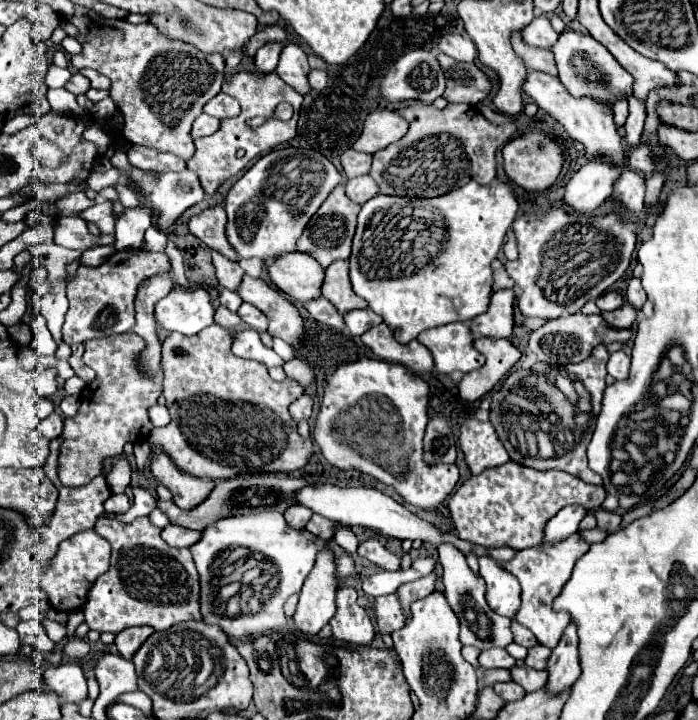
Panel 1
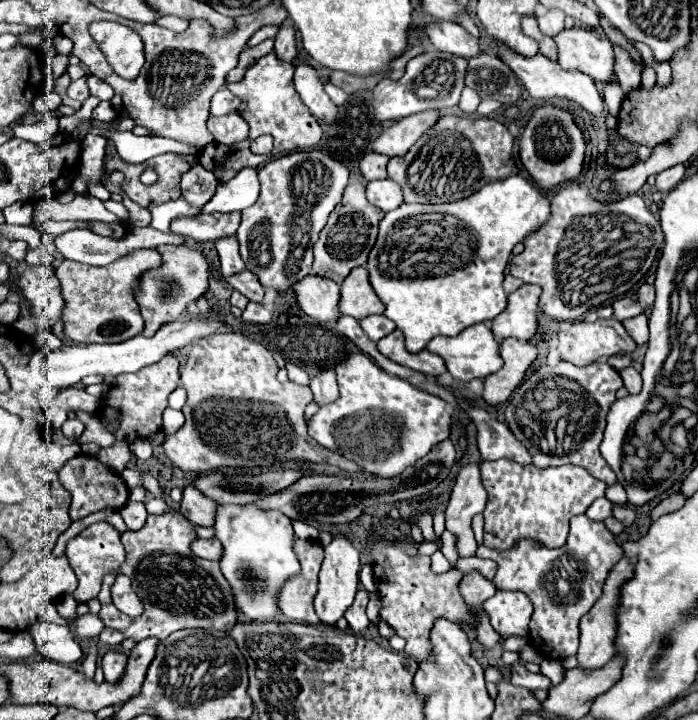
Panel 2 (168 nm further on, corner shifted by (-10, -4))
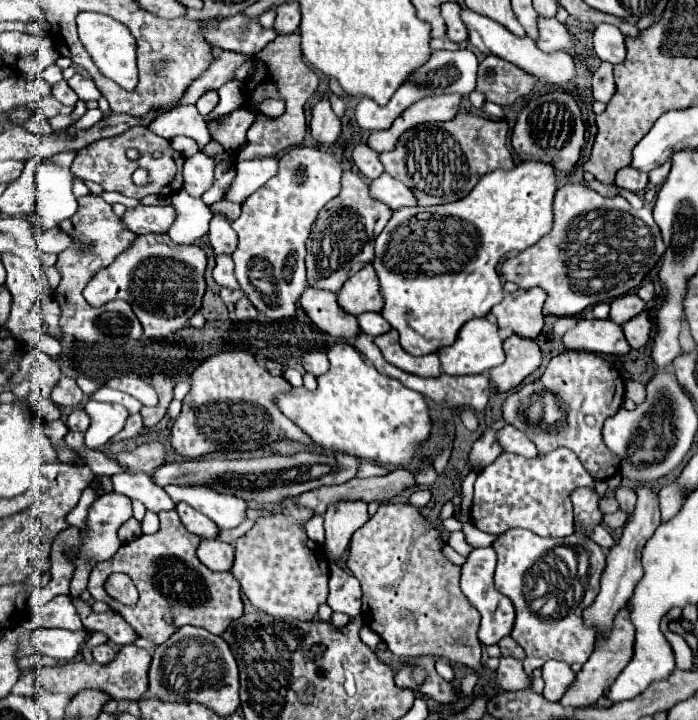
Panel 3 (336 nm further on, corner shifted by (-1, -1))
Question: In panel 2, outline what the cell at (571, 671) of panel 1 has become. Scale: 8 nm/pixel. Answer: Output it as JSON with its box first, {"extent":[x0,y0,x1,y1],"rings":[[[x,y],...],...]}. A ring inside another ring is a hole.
{"extent":[578,557,636,669],"rings":[[[622,557],[610,571],[606,583],[604,583],[604,593],[602,597],[594,603],[594,607],[582,617],[580,621],[580,649],[578,649],[578,667],[584,669],[598,669],[606,665],[614,655],[616,655],[616,609],[620,607],[620,587],[632,579],[634,575],[634,565],[636,559],[632,557]]]}

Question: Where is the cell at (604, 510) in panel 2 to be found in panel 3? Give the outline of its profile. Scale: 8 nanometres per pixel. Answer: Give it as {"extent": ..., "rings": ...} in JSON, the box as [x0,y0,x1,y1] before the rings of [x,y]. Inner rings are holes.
{"extent":[599,494,619,514],"rings":[[[611,494],[601,496],[601,500],[599,500],[599,510],[601,510],[603,514],[613,514],[613,512],[617,512],[617,510],[619,510],[619,504],[617,504],[615,496],[611,496]]]}

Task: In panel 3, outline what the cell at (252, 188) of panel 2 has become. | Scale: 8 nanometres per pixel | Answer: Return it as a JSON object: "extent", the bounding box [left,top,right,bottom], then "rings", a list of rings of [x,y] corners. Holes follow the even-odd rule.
{"extent":[223,156,277,204],"rings":[[[277,156],[269,158],[253,158],[237,164],[237,174],[229,188],[225,190],[223,200],[231,200],[241,204],[251,192],[261,188],[271,176],[277,172]]]}

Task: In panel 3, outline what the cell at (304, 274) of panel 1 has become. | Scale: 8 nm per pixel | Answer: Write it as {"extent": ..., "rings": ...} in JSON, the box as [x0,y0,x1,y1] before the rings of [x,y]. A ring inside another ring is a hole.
{"extent":[299,286,361,338],"rings":[[[309,286],[299,298],[299,302],[303,312],[313,320],[313,324],[335,338],[351,338],[357,336],[357,332],[361,332],[357,318],[345,314],[339,308],[337,294],[323,292],[319,288]]]}

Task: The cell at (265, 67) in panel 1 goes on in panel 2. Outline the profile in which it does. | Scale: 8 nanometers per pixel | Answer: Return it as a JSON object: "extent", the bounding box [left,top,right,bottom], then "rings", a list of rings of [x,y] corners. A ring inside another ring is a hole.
{"extent":[274,21,296,61],"rings":[[[284,21],[280,25],[280,31],[274,39],[274,51],[282,61],[294,61],[296,59],[296,29],[290,25],[290,21]]]}

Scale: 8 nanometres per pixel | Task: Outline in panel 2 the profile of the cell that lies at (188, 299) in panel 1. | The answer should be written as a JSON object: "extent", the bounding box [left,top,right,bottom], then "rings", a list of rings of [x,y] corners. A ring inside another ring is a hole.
{"extent":[48,315,228,389],"rings":[[[184,315],[182,319],[164,325],[154,337],[144,337],[144,335],[136,335],[128,341],[122,343],[112,343],[112,345],[86,345],[86,347],[78,347],[78,345],[64,345],[60,349],[60,357],[58,355],[50,355],[50,363],[48,363],[48,383],[56,389],[66,389],[66,387],[74,387],[76,383],[80,383],[82,377],[86,375],[102,375],[102,377],[110,377],[110,375],[120,375],[120,373],[136,373],[146,365],[152,365],[156,361],[160,361],[164,355],[172,353],[174,349],[182,349],[202,337],[208,337],[216,331],[228,331],[228,327],[224,323],[220,323],[214,317],[198,317],[192,319],[190,315]]]}

